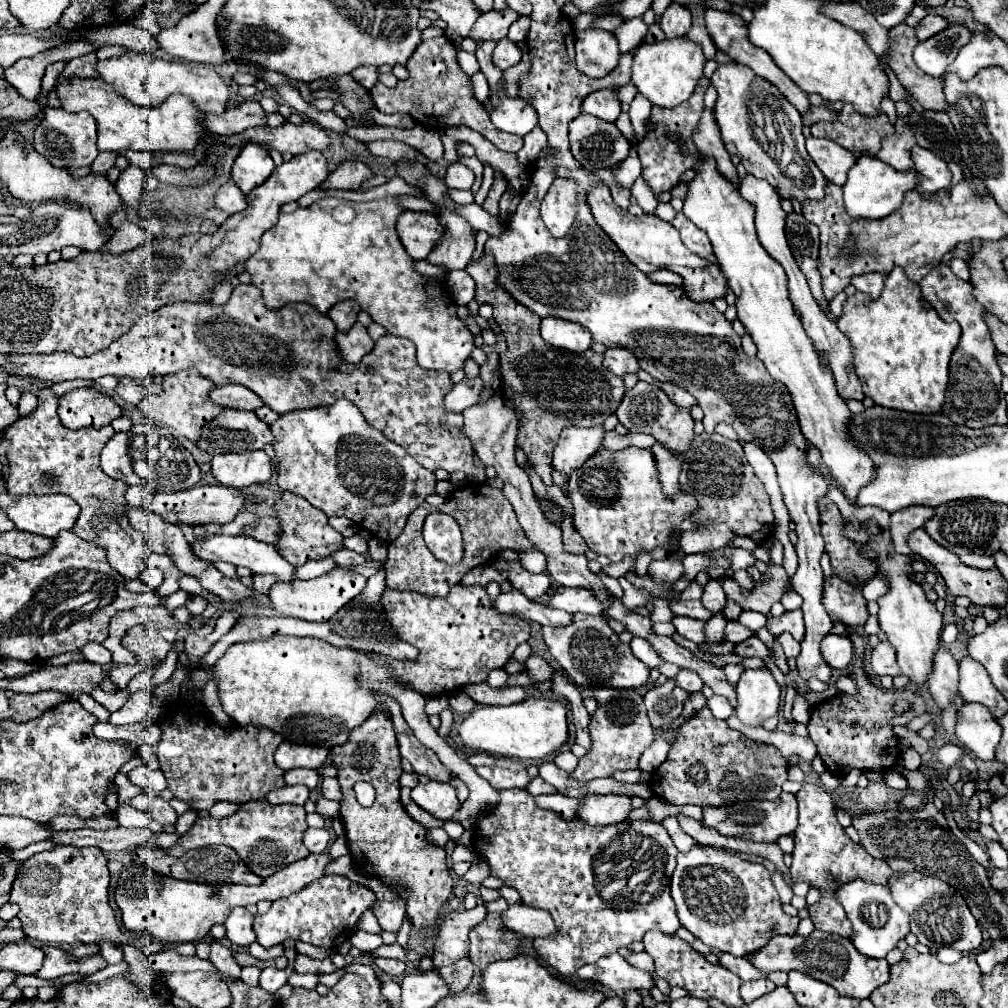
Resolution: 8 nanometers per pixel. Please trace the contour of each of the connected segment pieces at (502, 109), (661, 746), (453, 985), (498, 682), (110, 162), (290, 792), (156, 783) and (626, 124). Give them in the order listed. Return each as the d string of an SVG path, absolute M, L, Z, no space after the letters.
M503 98L491 112L491 122L503 132L525 136L537 126L537 112L523 98Z
M657 736L655 744L651 744L651 748L647 752L643 752L643 756L639 760L639 768L647 770L647 772L653 772L667 758L667 752L669 752L669 744L663 738Z
M461 958L451 966L435 968L435 972L447 982L451 994L459 994L459 992L469 988L469 984L471 984L471 980L475 976L475 966L473 966L473 962L469 958Z
M503 668L501 670L491 670L489 678L487 678L487 684L491 688L501 688L505 684L505 680L507 680L507 672Z
M99 152L99 156L91 164L91 170L97 174L105 174L111 166L115 166L115 158L117 158L115 152Z
M283 786L267 794L269 804L305 804L309 790L303 786Z
M141 764L139 768L129 772L129 780L133 784L137 784L139 788L149 788L155 794L159 794L161 790L167 788L167 778L163 776L161 770L149 770L145 764Z
M622 112L615 124L623 136L625 136L625 138L629 140L630 144L633 145L635 142L635 135L628 113Z

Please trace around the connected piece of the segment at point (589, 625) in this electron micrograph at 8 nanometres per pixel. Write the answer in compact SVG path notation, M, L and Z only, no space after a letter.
M577 612L569 626L543 626L541 632L551 656L561 664L561 668L577 686L641 688L649 680L649 668L633 656L629 644L619 640L617 632L609 628L605 616L587 616Z

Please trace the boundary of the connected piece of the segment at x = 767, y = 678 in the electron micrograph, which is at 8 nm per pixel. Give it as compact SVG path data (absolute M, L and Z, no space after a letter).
M745 670L737 682L735 716L749 726L763 726L765 720L777 716L781 710L781 688L769 670Z

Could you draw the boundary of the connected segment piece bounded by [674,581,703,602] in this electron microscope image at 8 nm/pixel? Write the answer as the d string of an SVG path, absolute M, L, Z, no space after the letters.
M693 581L681 594L679 599L674 600L677 602L684 602L689 600L701 599L703 594L703 588Z

